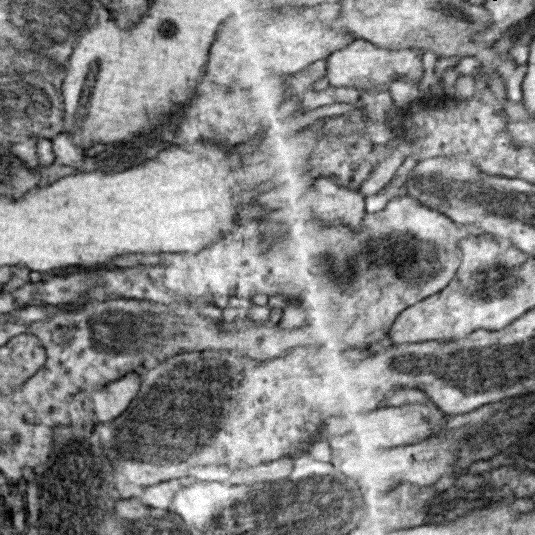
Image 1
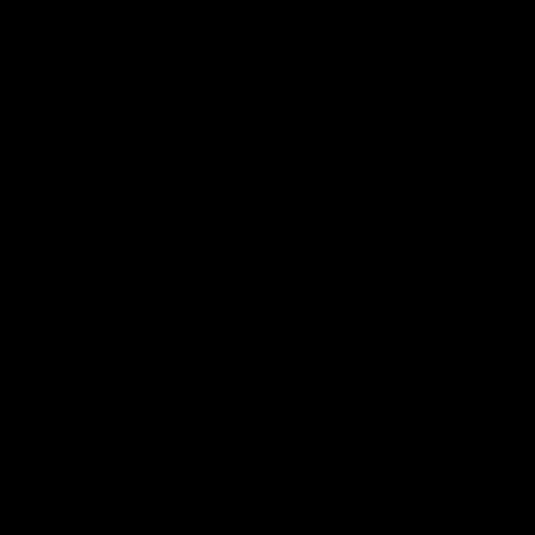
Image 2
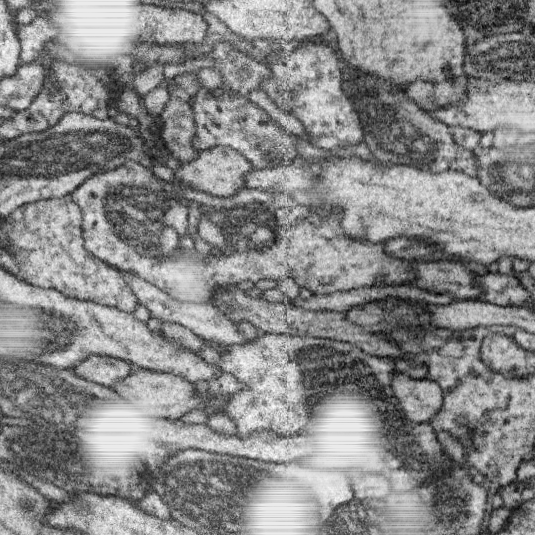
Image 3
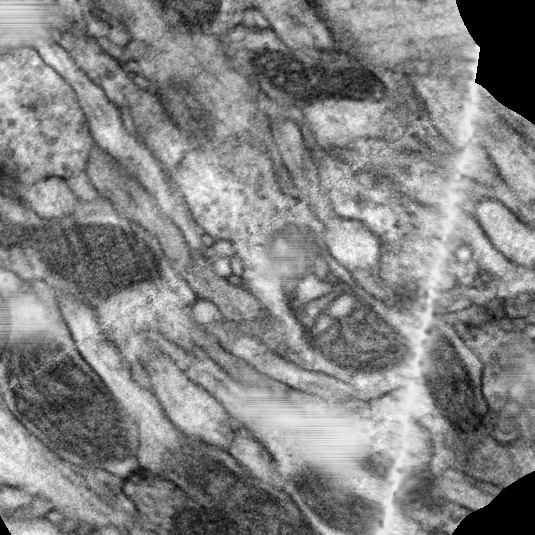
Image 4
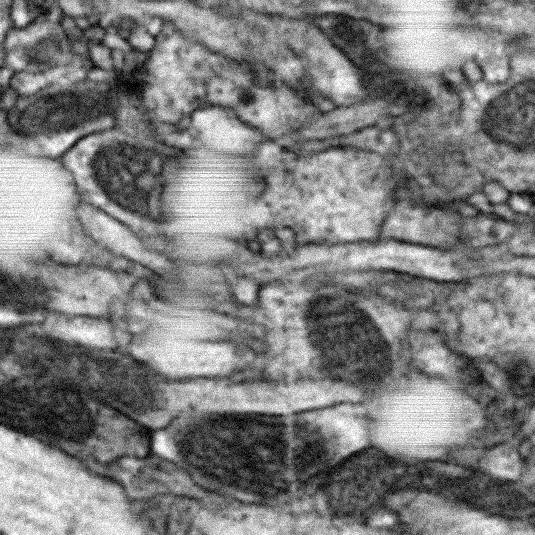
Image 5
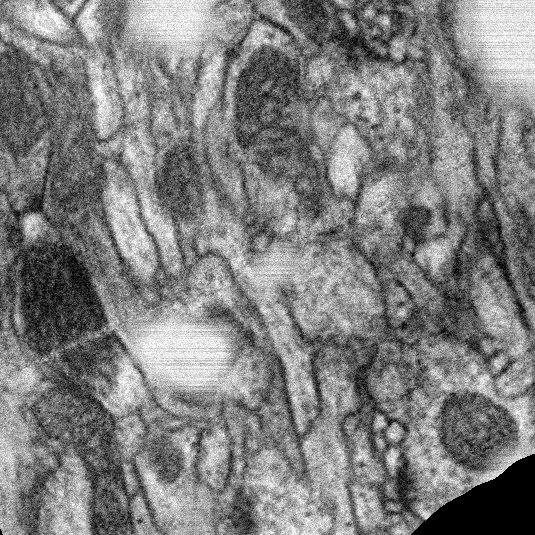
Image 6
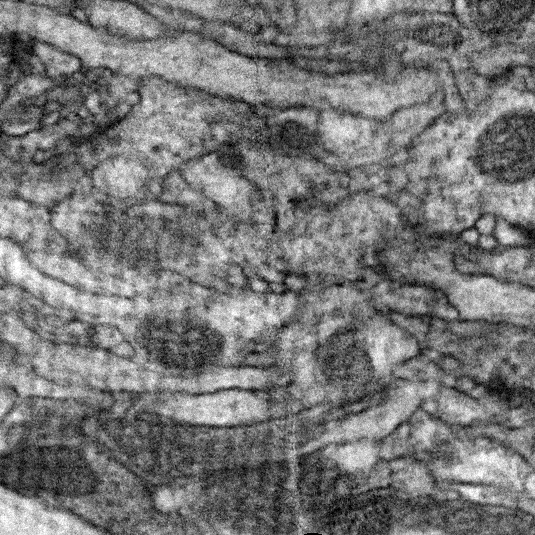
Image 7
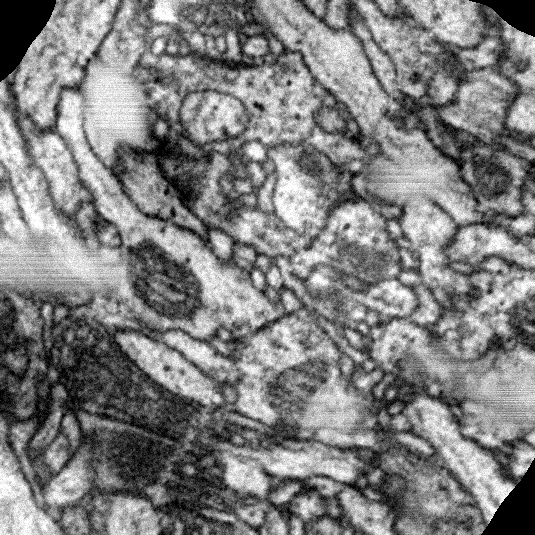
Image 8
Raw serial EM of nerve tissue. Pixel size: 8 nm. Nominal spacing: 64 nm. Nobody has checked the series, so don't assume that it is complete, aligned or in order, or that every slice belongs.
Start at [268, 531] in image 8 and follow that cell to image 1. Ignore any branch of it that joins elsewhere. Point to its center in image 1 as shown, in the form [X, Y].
[161, 496]

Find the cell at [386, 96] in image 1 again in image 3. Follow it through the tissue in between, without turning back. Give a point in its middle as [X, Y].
[155, 103]

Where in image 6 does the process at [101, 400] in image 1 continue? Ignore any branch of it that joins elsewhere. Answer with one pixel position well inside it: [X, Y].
[214, 469]

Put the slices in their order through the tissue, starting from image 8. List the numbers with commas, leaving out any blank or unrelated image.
8, 7, 6, 5, 4, 3, 1

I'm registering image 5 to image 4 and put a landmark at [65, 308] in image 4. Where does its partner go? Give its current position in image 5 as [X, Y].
[326, 401]

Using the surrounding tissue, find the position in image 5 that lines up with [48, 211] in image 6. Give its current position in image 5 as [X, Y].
[157, 425]

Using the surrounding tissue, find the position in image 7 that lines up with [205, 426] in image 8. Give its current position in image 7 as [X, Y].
[299, 432]

